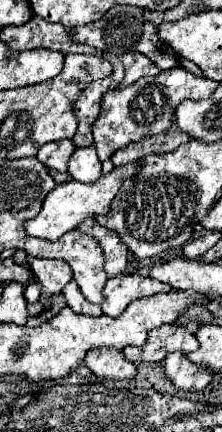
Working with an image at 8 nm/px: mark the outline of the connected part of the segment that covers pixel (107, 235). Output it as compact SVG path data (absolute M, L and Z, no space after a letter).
M84 219L84 223L80 223L80 231L92 235L100 243L106 257L106 263L104 263L106 273L110 277L120 275L128 261L128 247L124 247L116 231L108 231L106 227L100 227L94 219Z

